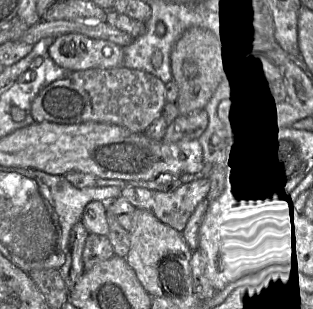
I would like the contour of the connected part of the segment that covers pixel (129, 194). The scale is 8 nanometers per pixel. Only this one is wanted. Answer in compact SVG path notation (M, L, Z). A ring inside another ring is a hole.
M200 176L170 192L126 186L121 195L135 208L147 210L162 223L183 232L196 207L207 198L210 189L210 179Z

